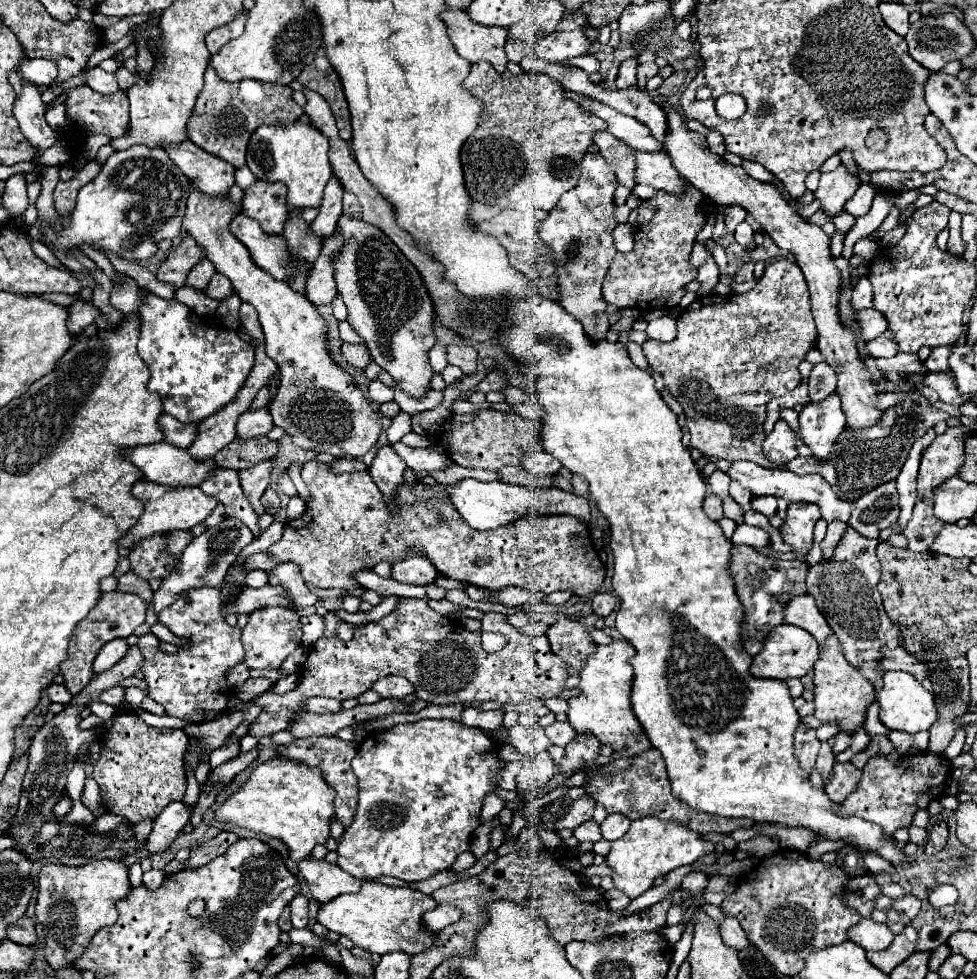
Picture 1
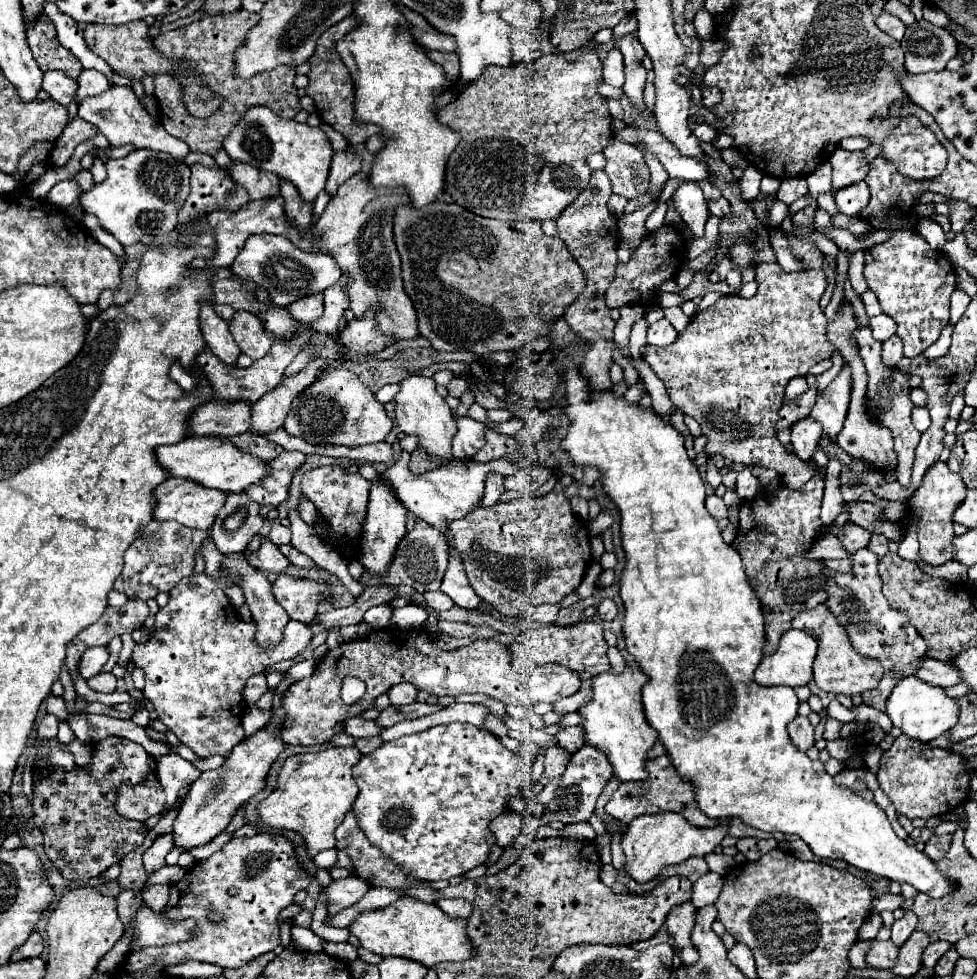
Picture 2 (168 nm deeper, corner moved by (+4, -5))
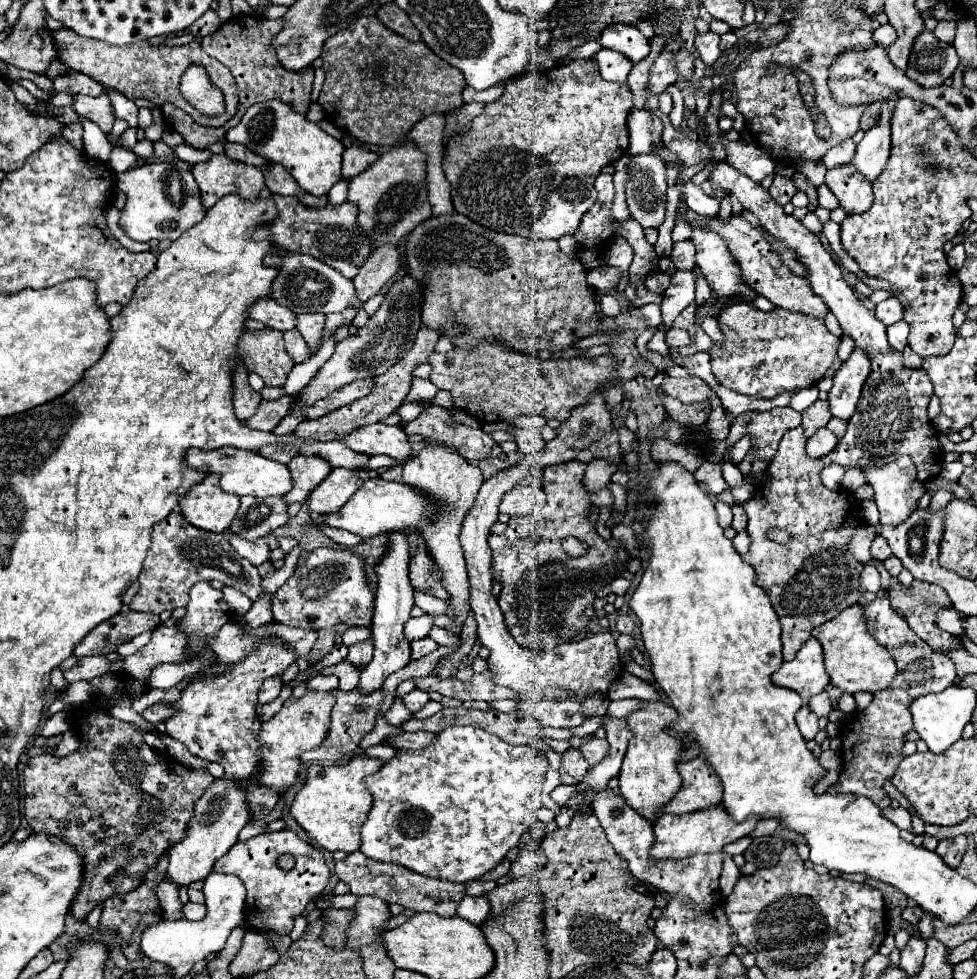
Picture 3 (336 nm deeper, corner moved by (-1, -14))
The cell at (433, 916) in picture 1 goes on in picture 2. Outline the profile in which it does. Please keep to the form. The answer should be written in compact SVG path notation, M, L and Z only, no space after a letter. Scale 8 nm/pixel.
M440 899L438 907L442 907L442 911L452 917L452 919L468 919L472 913L472 905L468 901L460 901L460 899Z

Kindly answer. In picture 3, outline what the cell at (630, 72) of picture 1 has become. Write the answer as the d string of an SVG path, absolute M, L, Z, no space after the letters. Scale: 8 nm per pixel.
M601 48L595 54L595 62L599 66L601 76L609 82L625 82L627 74L633 68L631 60L625 54L621 54L617 50L611 50L611 48Z

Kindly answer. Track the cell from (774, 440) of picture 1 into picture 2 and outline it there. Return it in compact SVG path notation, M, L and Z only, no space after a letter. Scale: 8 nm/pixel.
M806 417L806 419L800 419L792 425L790 429L790 445L792 445L792 453L802 459L802 461L808 461L816 449L820 441L820 425Z

